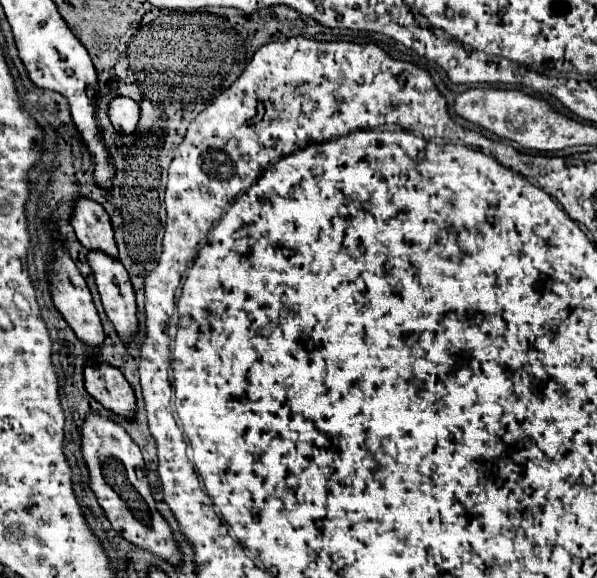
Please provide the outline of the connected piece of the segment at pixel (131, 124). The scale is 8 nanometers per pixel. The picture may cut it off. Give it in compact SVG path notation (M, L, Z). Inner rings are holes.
M116 97L110 103L108 115L118 133L124 133L124 135L136 133L138 121L140 121L140 107L136 101L128 97Z

